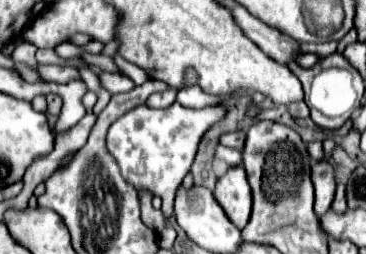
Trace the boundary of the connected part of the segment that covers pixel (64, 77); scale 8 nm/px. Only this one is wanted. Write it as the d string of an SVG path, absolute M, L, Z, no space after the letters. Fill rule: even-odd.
M39 66L39 74L43 80L57 82L57 84L65 84L81 78L77 68L61 68L61 66Z

